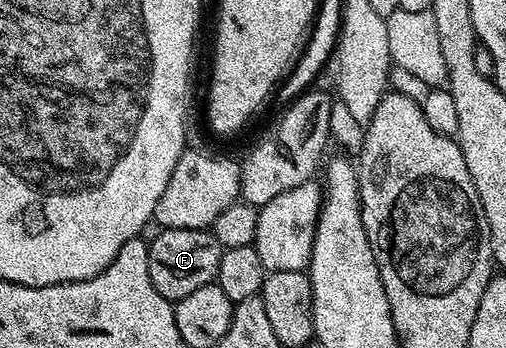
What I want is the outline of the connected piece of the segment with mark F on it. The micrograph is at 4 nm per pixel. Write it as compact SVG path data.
M163 228L160 238L149 241L149 245L148 274L152 278L152 286L156 286L156 290L160 290L166 300L176 302L180 298L188 298L192 290L200 290L200 286L215 283L224 249L214 237L213 231L200 228Z

